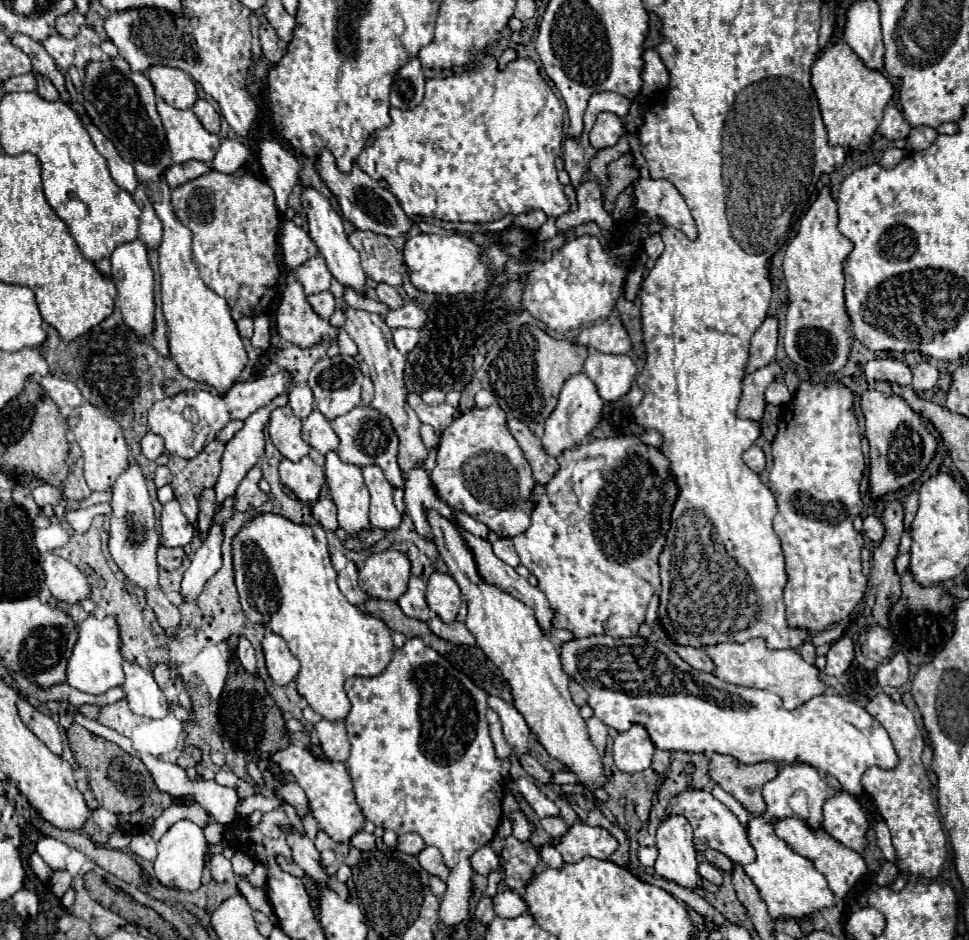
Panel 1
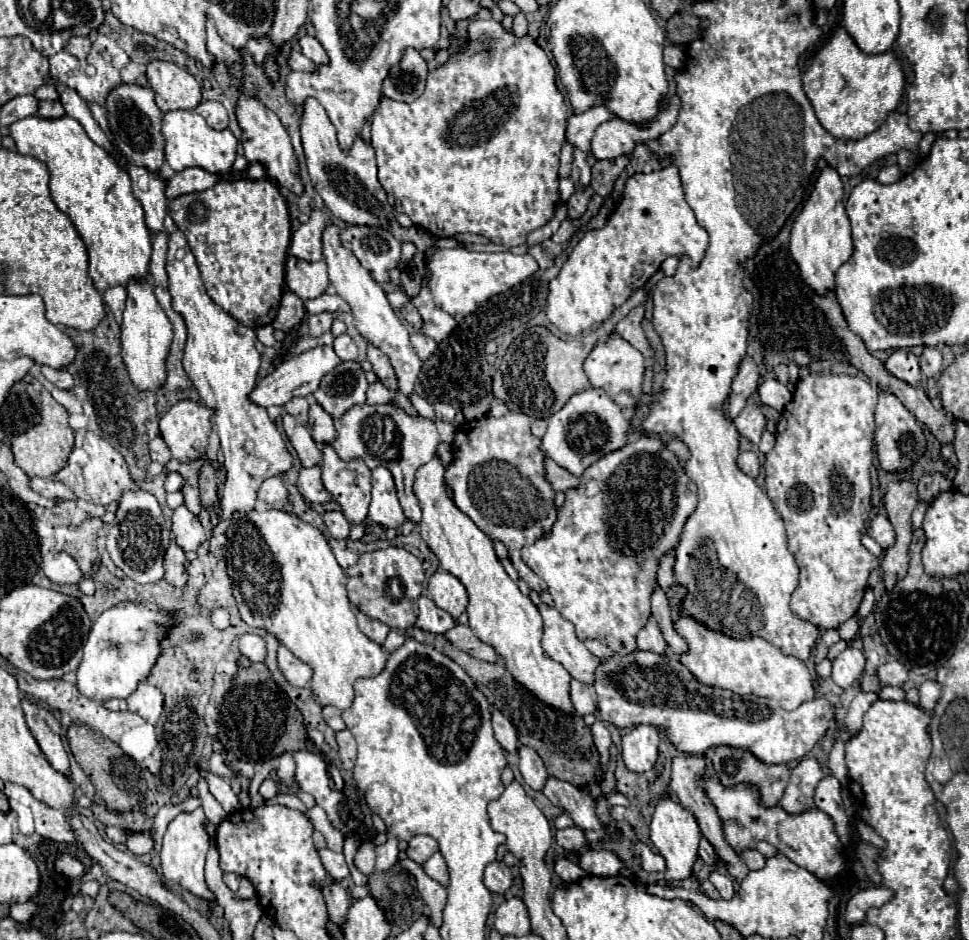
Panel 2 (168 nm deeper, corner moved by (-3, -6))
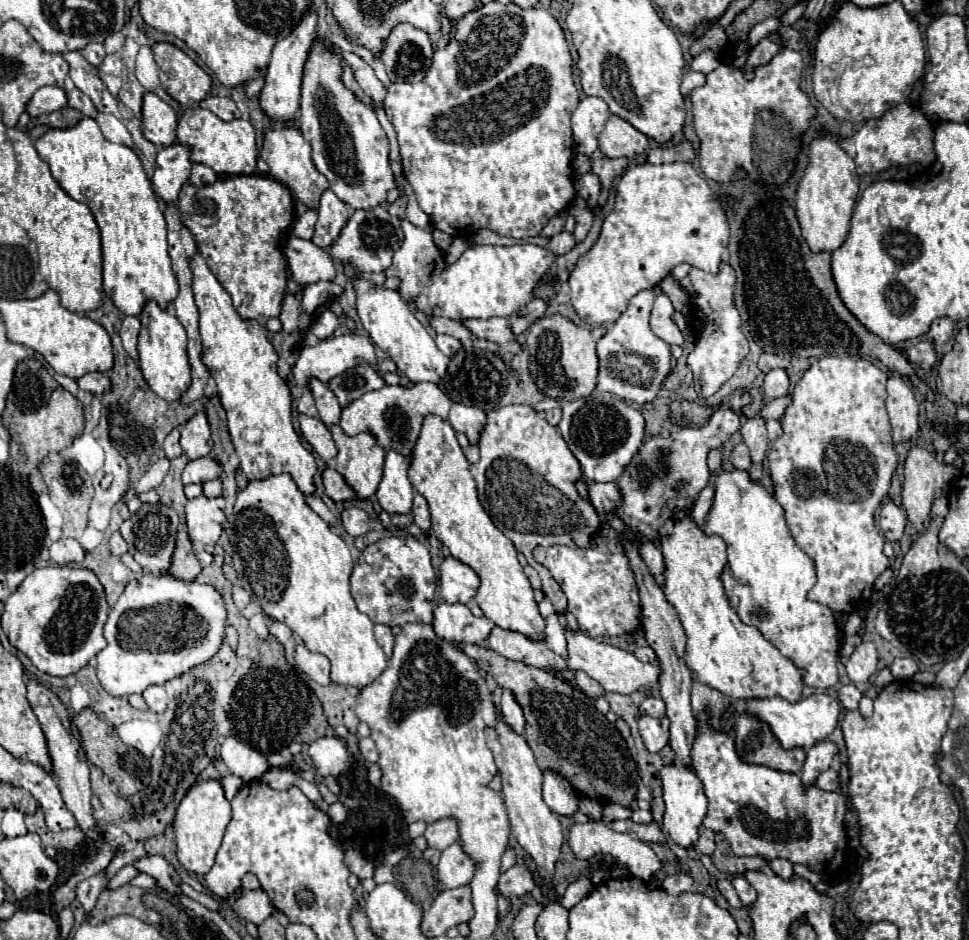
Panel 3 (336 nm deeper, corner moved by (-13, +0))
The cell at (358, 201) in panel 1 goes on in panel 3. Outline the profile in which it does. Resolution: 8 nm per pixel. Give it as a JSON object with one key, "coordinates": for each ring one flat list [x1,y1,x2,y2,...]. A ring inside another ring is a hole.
{"coordinates":[[323,41,311,49,303,85,299,129,313,147,313,163,331,183,331,191,349,207,371,211,387,203,387,193,397,187,389,165,389,139,373,109,363,105,341,83,341,57]]}

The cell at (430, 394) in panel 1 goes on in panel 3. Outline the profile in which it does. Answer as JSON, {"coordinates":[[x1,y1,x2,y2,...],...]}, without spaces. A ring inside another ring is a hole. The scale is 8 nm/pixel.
{"coordinates":[[453,403,449,411,449,423,455,431,461,431,467,435,469,443,477,443,477,435,481,433,481,427,485,425,485,413,479,407]]}

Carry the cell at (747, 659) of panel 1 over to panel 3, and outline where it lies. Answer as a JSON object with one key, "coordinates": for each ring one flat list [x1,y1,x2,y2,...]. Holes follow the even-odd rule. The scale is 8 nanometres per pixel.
{"coordinates":[[689,517,677,523,665,523,659,533,665,559,663,593,675,607,687,635,685,663,697,673,697,681,731,699,765,699,781,695,791,703,797,703,803,697,805,671,781,655,779,649,773,647,755,627,741,623,725,599,719,579,723,565,727,563,727,547,723,539,707,537]]}

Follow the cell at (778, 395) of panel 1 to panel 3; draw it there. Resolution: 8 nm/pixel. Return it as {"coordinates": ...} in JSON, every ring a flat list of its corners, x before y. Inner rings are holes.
{"coordinates":[[773,369,765,375,763,393,767,399,775,399,775,397,789,393,789,377,787,377,785,369]]}

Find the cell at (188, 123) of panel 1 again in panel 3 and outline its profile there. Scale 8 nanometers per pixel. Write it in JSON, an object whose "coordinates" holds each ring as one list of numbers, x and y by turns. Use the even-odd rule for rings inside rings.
{"coordinates":[[189,107,183,111,183,115,177,121,177,141,181,145,187,145,191,149,191,161,209,165,219,175,251,175,257,171,257,143,255,143,255,131,249,121,235,119,235,121,223,121,215,113,201,109,201,107]]}

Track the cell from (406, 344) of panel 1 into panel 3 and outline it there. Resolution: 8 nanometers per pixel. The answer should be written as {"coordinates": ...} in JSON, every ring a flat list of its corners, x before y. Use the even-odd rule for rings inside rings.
{"coordinates":[[437,335,437,337,435,337,435,343,437,343,437,347,439,347,447,357,453,357,455,351,461,347,461,343,459,343,455,337,449,337,449,335]]}

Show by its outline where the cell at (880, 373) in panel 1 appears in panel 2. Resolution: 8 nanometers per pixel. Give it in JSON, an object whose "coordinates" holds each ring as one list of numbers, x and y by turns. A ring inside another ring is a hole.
{"coordinates":[[905,349,895,351,887,361,885,367,889,369,889,373,893,373,895,377,907,381,909,385,919,385,921,383,921,369,919,369,919,359]]}

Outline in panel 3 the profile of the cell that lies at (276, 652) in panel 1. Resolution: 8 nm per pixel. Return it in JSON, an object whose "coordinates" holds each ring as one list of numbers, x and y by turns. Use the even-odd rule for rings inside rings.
{"coordinates":[[303,643,295,647,295,661,297,665,319,685,329,685,329,659,319,653,311,653]]}

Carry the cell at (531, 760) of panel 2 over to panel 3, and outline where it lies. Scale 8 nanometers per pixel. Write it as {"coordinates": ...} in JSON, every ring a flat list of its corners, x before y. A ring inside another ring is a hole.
{"coordinates":[[553,769,543,771,543,799,557,815,571,817,577,811,577,793,565,777]]}

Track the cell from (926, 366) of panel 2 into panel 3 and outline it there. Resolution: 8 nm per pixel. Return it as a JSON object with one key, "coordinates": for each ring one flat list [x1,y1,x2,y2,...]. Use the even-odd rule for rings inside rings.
{"coordinates":[[935,319,931,323,931,331,929,331,929,339,935,343,935,345,945,345,951,341,953,337,953,321,951,319]]}

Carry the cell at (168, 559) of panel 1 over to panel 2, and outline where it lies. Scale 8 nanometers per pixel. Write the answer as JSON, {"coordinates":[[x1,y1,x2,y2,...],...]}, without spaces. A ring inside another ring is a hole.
{"coordinates":[[171,541,167,553,165,553,165,577,169,585,183,587,187,583,187,559,183,549,175,541]]}

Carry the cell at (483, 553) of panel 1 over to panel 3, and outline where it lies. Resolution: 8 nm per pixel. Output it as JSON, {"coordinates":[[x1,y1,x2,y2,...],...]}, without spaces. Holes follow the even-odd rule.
{"coordinates":[[569,625,565,627,565,639,567,639,567,651,569,651,569,655,567,655,569,669,575,669,575,671,581,669,581,671,585,671,589,677,593,677,595,681,599,681,605,691,623,693,623,695,641,691,645,695,651,695,653,689,659,683,659,667,651,665,651,663,641,663,629,651,623,651,623,649,613,647,609,643,597,641,597,639,589,637,581,629,573,631]]}

